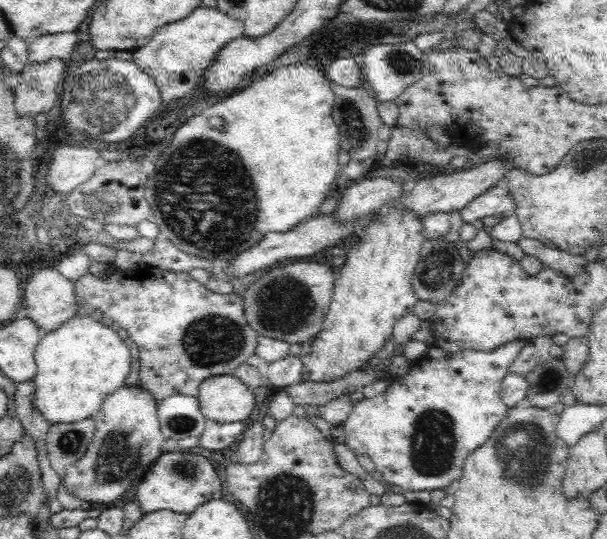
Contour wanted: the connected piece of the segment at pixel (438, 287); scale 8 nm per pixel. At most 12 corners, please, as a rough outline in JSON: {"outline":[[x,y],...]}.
{"outline":[[440,236],[422,245],[411,281],[438,304],[461,283],[466,264]]}

